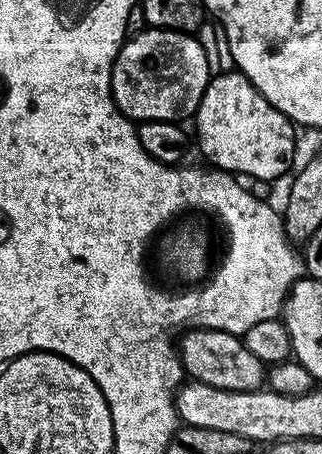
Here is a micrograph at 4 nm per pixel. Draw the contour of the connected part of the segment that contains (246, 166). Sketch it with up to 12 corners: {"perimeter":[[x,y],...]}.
{"perimeter":[[237,70],[192,116],[207,164],[278,179],[295,124]]}

